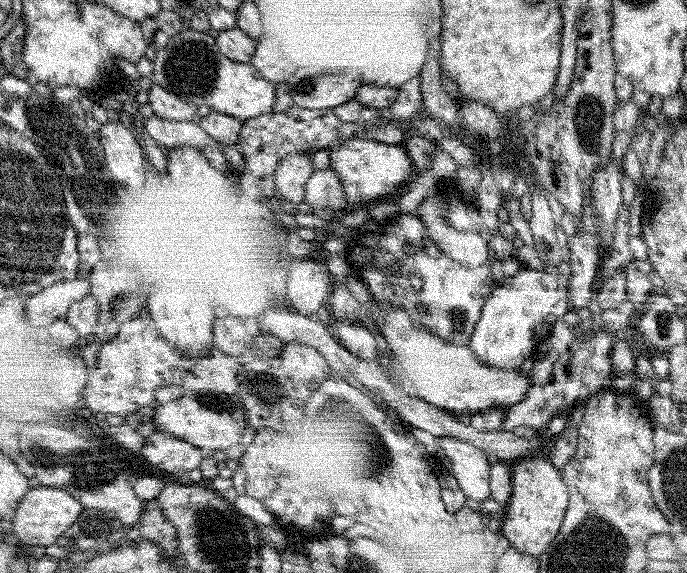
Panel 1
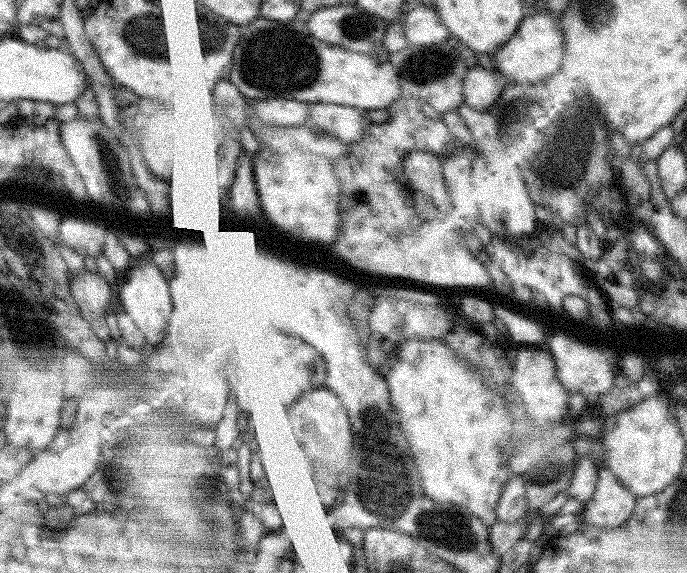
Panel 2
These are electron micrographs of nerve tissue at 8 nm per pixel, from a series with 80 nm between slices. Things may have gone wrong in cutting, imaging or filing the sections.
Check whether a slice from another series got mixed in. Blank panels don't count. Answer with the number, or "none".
none

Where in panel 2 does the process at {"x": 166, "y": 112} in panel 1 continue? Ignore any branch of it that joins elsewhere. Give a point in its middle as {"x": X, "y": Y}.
{"x": 284, "y": 112}

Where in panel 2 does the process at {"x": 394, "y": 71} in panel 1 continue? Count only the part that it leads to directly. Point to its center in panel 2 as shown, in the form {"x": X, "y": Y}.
{"x": 539, "y": 47}

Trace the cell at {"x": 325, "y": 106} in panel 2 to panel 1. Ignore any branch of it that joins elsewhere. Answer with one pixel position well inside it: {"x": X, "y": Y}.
{"x": 222, "y": 128}

